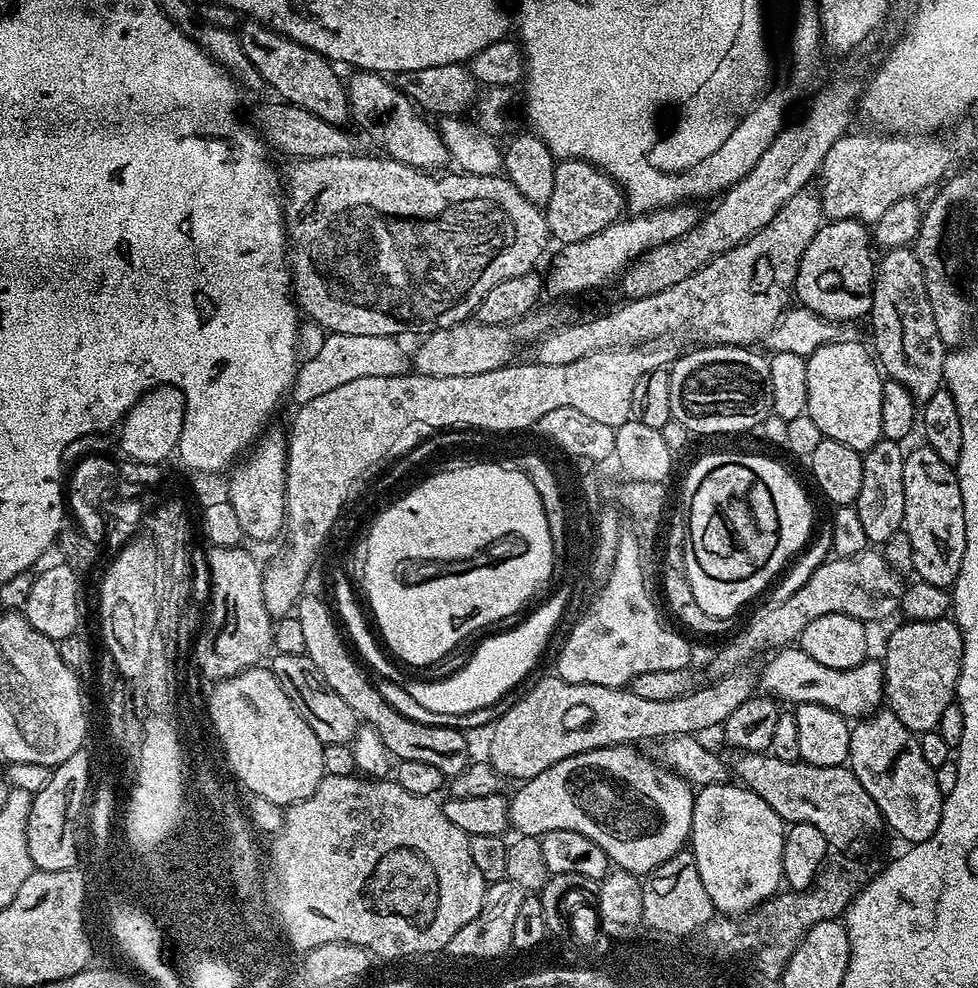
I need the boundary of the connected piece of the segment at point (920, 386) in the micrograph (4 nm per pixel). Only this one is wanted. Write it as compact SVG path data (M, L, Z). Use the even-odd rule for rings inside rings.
M911 247L890 248L884 256L875 261L872 277L872 340L876 343L874 356L882 369L883 375L890 380L902 382L906 390L918 402L934 398L936 391L944 384L944 357L946 346L938 334L938 325L934 323L934 310L930 310L930 298L924 285L922 262L918 262L915 251Z

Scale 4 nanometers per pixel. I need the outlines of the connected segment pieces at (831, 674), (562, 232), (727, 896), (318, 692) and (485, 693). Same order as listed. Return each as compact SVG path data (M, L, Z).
M798 646L773 651L768 658L768 665L758 672L759 691L785 705L817 704L846 718L863 718L872 715L885 703L884 666L879 659L869 658L853 668L834 670L822 666L822 662L814 662L814 658Z
M560 160L554 170L554 190L543 214L548 219L551 239L566 245L582 242L606 230L606 226L621 219L625 208L626 201L620 185L595 164L587 164L584 160Z
M736 782L703 785L695 798L690 851L713 909L726 916L741 916L781 891L784 819L758 794Z
M276 654L271 660L270 667L278 678L278 686L286 690L286 698L294 702L294 710L302 714L306 726L314 730L321 744L351 742L358 727L358 717L354 714L354 710L350 710L350 706L346 706L346 702L342 702L339 694L334 694L334 690L330 690L330 685L327 684L326 678L322 678L318 666L314 666L314 662L310 662L308 656L298 654Z
M560 588L545 604L540 604L521 624L513 626L509 632L500 632L497 636L488 636L472 652L472 657L457 670L453 676L448 676L445 680L412 680L407 681L406 687L410 698L415 698L421 706L426 706L426 710L434 710L437 714L466 714L470 710L478 710L482 706L492 706L499 704L505 698L504 695L511 690L515 684L520 684L528 676L528 671L540 660L540 655L544 652L544 647L548 644L548 639L552 636L552 631L556 628L556 623L564 616L564 607L568 604L568 592Z

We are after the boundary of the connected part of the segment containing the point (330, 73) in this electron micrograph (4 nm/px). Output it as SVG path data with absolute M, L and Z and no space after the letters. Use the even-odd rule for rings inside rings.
M244 22L238 28L238 35L242 42L242 50L246 58L258 70L261 81L265 85L272 84L279 99L284 102L302 102L318 118L326 118L326 122L347 125L350 120L348 107L348 90L345 81L335 72L333 61L322 54L310 50L304 44L294 42L283 32L276 32L255 22Z

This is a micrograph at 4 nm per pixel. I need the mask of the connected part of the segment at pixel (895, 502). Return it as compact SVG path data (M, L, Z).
M881 438L879 442L863 453L862 462L862 490L858 490L858 498L854 505L862 527L866 530L866 538L876 546L883 544L890 539L896 532L901 531L904 522L904 487L902 486L902 466L906 455L905 449L895 440L886 440Z

